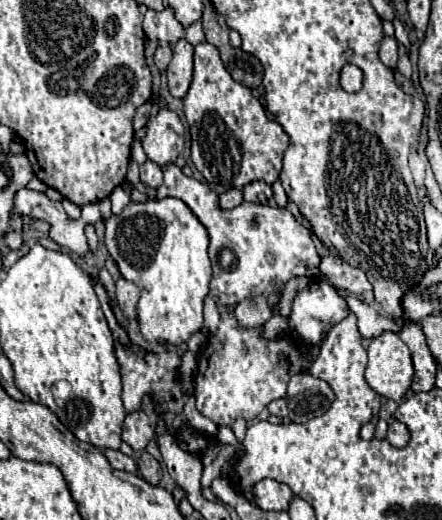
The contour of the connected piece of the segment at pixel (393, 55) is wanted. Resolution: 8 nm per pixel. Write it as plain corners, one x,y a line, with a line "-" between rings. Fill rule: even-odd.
385,36
379,48
379,60
387,66
387,68
395,68
397,64
397,40

